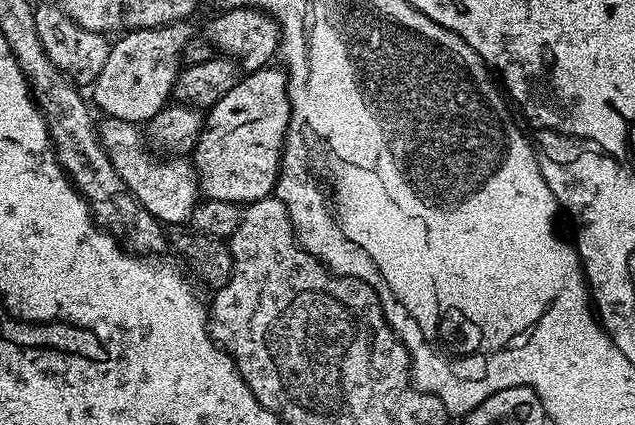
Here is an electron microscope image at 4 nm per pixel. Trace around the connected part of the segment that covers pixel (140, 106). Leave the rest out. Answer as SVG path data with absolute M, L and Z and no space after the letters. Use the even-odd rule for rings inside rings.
M189 21L174 22L171 26L147 26L145 28L132 28L119 42L115 41L108 52L108 60L100 76L92 84L94 90L93 101L103 115L119 118L125 122L135 124L149 124L160 111L171 101L174 85L179 74L184 69L183 50L192 37Z

